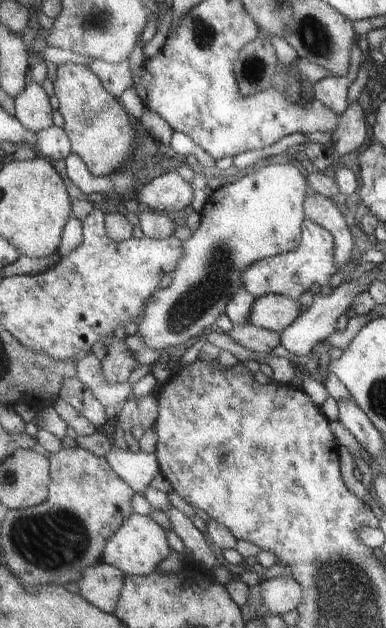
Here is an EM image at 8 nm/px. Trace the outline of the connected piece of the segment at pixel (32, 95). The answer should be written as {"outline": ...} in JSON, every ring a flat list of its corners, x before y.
{"outline":[[30,78,30,83,16,100,16,115,27,129,40,132,54,126,54,106,50,94,38,81]]}

